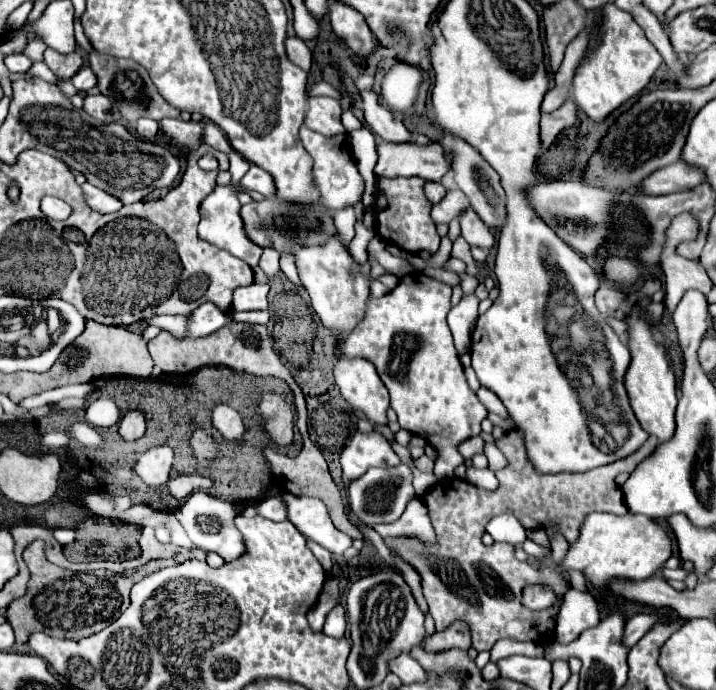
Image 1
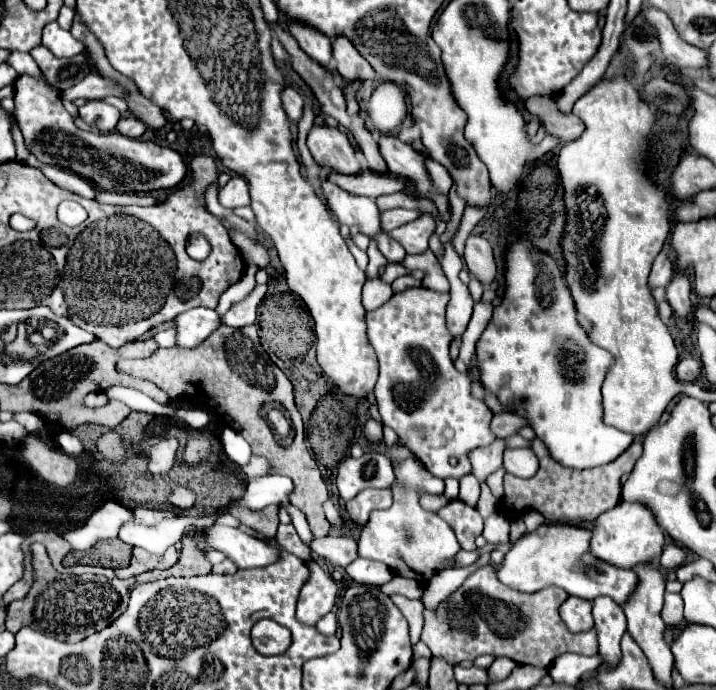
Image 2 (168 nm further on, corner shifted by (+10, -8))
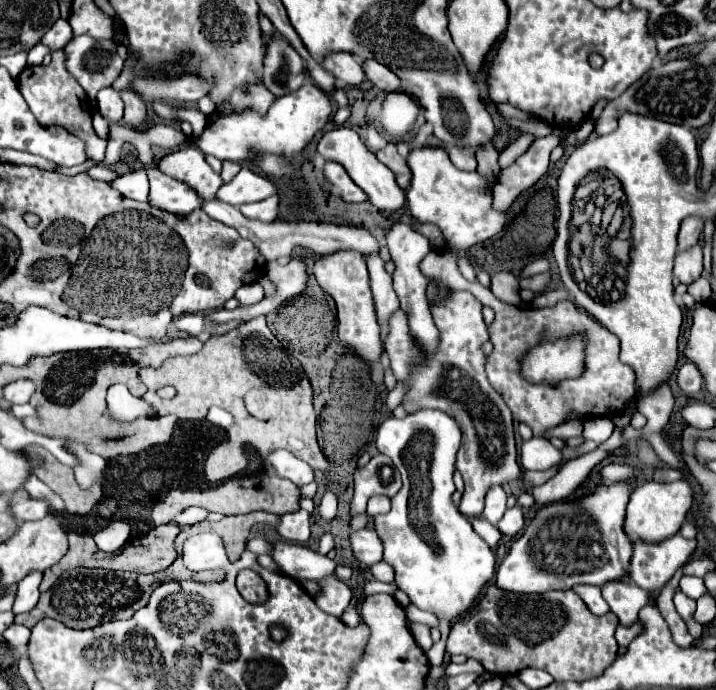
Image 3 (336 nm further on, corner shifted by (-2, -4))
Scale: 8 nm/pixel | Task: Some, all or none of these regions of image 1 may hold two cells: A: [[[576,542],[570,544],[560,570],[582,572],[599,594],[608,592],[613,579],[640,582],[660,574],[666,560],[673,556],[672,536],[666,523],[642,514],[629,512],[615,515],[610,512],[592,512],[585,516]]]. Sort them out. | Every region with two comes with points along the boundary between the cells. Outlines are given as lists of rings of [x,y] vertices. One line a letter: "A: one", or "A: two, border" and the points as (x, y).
A: one

